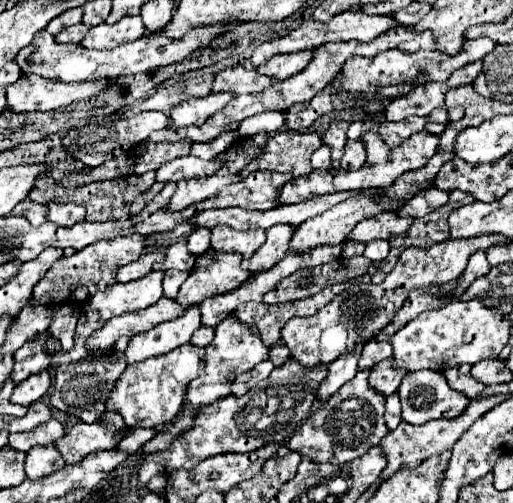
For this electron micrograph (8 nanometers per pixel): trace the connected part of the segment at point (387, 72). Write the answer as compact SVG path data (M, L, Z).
M480 37L480 39L474 39L474 41L466 41L466 45L462 47L462 51L460 51L456 57L440 55L440 53L436 53L436 51L402 53L402 51L398 51L398 49L392 49L392 51L380 53L378 57L372 57L372 59L368 59L368 57L350 57L350 59L346 61L346 65L342 67L342 73L340 73L340 75L338 75L338 77L336 77L336 79L334 79L334 81L332 81L322 93L314 95L308 103L298 103L298 105L292 105L290 109L284 111L284 115L286 115L286 125L288 125L290 131L298 131L298 133L300 133L300 131L312 127L314 121L320 119L320 117L326 115L326 113L340 111L340 109L352 109L352 107L354 107L354 101L358 99L358 95L374 97L374 93L376 93L378 89L382 89L382 87L386 87L386 85L400 85L402 81L410 81L410 77L418 77L418 73L426 73L426 77L430 77L430 81L426 81L426 83L432 83L432 81L446 81L456 69L460 69L460 67L464 67L464 65L468 65L468 63L472 63L472 61L482 59L482 57L484 57L486 53L490 53L494 47L496 47L496 43L494 43L492 39L488 39L488 37Z

